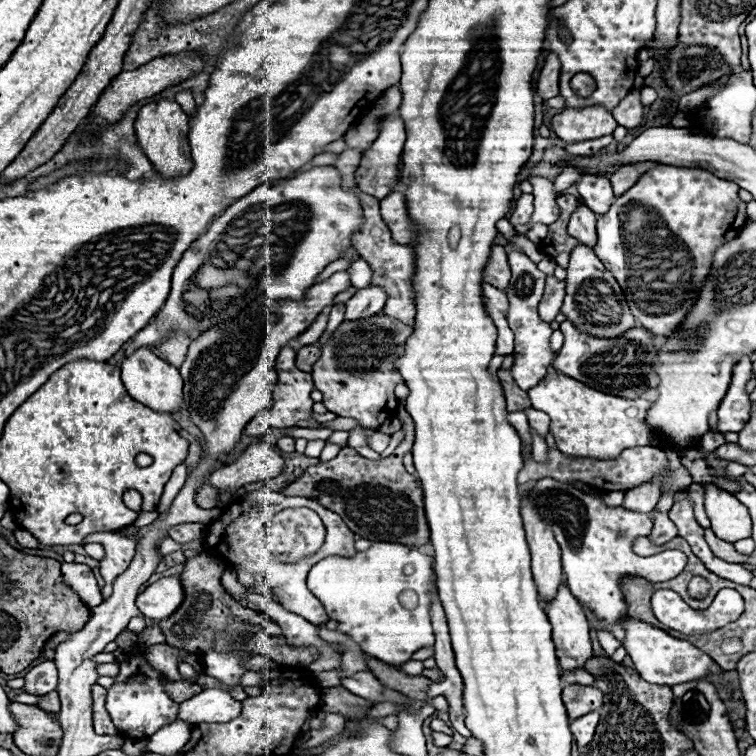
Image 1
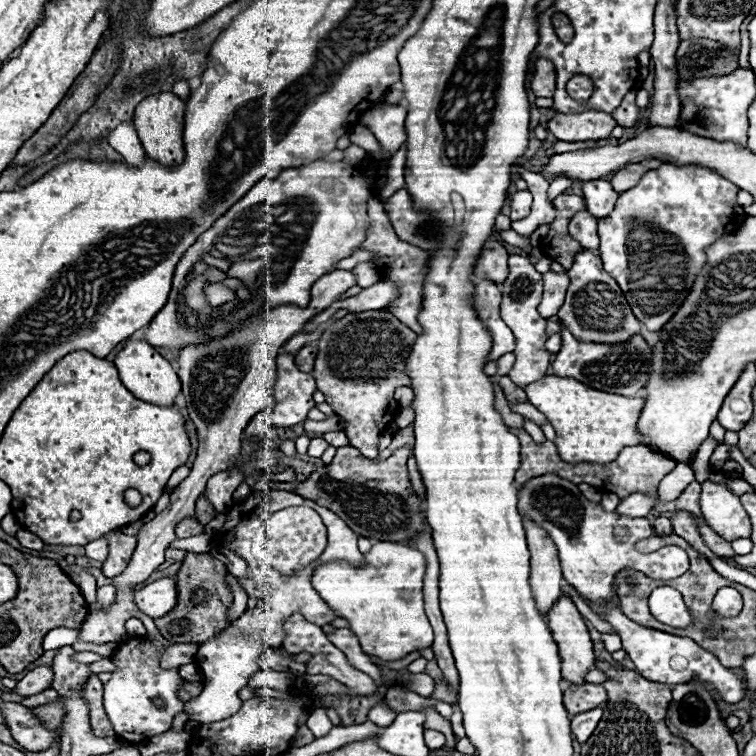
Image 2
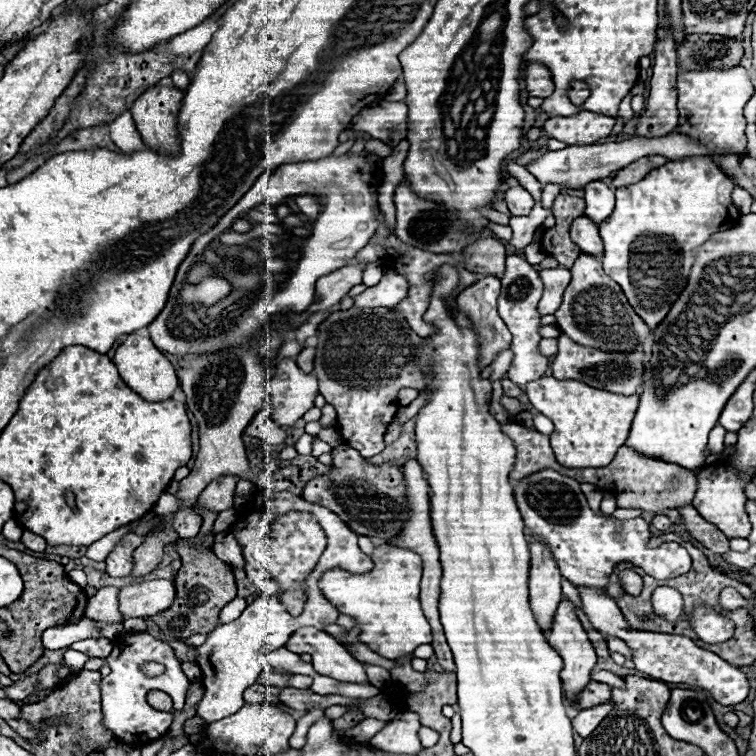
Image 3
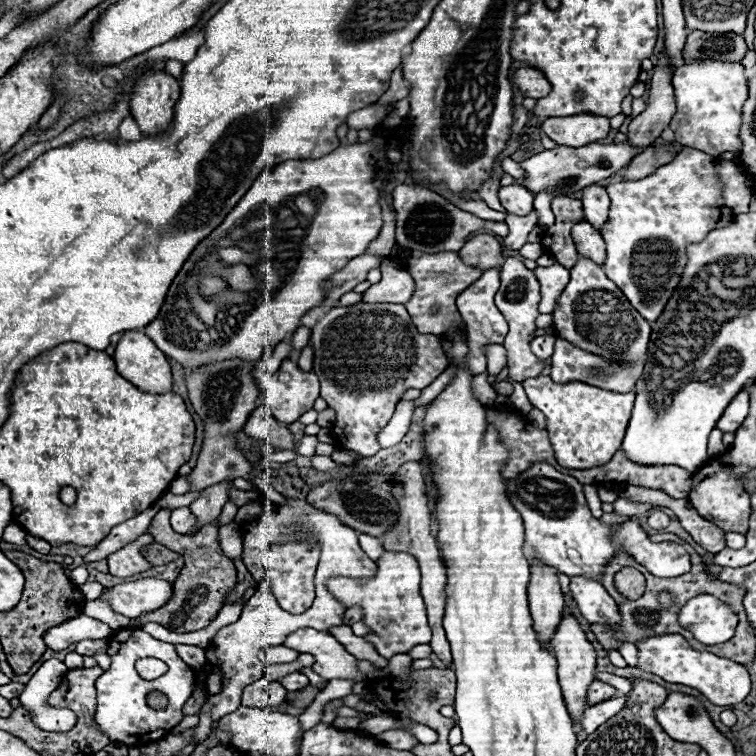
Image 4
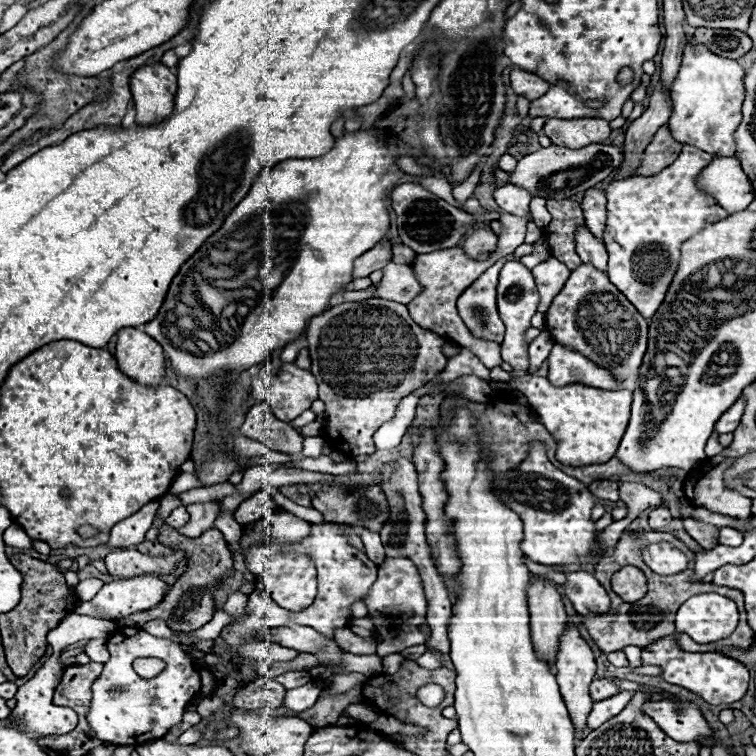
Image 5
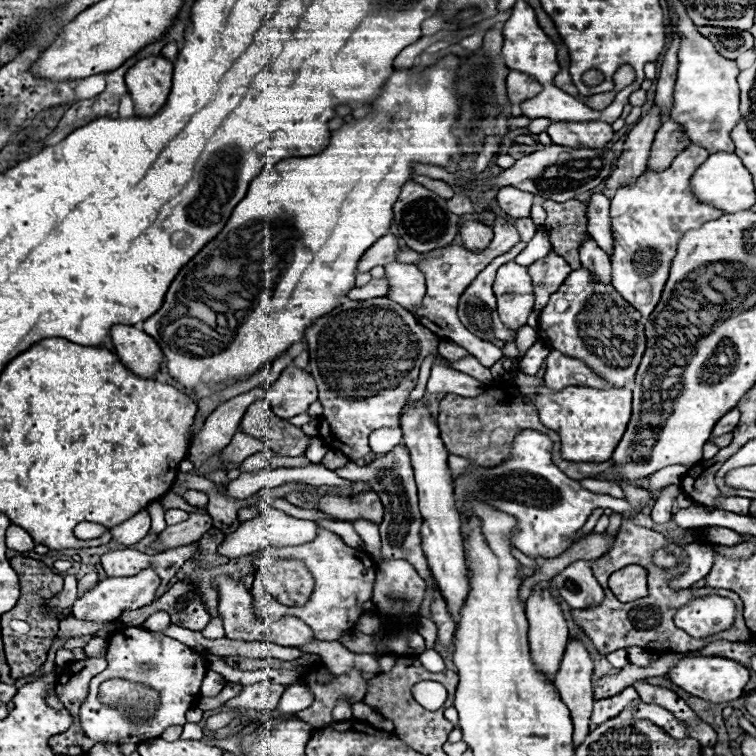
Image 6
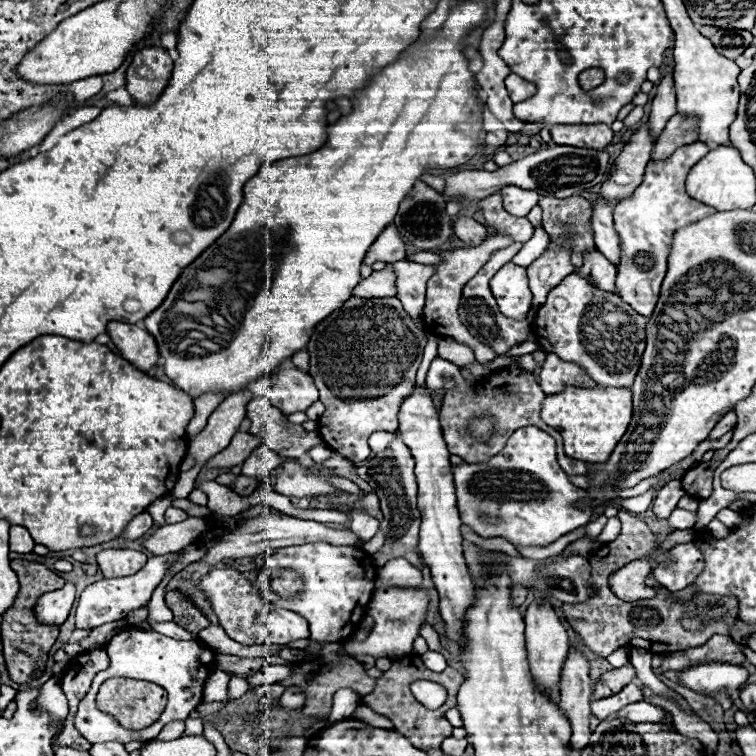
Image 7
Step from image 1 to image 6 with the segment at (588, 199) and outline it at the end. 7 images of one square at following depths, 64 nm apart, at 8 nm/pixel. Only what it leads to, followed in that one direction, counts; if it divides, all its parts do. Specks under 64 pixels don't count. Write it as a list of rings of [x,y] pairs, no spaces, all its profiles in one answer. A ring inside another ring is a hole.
[[[592,194],[586,216],[588,216],[588,234],[608,256],[612,256],[614,236],[610,222],[610,198],[606,194]]]

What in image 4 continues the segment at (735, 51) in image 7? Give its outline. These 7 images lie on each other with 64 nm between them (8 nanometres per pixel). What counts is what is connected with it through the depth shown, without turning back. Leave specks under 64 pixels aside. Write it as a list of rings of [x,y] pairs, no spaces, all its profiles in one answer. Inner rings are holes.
[[[694,30],[684,48],[684,60],[694,60],[698,56],[710,56],[714,60],[740,62],[748,52],[742,34],[734,32],[702,32]]]

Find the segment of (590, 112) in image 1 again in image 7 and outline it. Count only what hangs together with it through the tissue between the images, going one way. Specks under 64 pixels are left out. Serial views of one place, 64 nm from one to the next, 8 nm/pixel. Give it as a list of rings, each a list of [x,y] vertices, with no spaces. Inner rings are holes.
[[[554,124],[550,132],[554,144],[570,144],[574,148],[602,150],[612,142],[612,130],[606,124]]]

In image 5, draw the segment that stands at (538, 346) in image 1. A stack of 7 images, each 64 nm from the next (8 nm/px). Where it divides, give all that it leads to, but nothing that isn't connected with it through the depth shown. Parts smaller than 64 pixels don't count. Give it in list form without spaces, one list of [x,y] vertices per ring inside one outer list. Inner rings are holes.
[[[518,260],[506,262],[504,268],[500,270],[496,292],[498,292],[498,314],[506,326],[506,338],[502,342],[502,358],[512,366],[514,376],[524,376],[528,374],[528,346],[524,344],[524,332],[526,328],[530,328],[530,318],[538,306],[538,292],[532,272]]]

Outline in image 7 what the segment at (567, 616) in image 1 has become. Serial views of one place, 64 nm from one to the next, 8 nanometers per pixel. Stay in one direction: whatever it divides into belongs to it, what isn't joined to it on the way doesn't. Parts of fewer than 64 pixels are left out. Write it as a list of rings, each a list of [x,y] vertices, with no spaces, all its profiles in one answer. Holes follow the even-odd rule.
[[[570,648],[570,654],[564,662],[562,682],[560,682],[560,710],[566,714],[572,726],[570,748],[582,752],[590,740],[590,678],[588,678],[588,660],[576,650]]]

